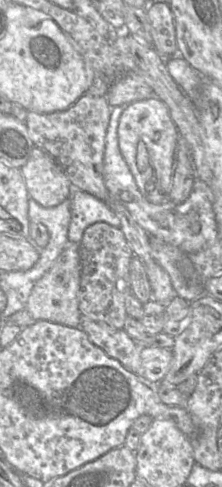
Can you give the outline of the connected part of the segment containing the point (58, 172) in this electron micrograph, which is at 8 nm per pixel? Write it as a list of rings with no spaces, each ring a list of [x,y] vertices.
[[[34,147],[20,169],[29,197],[42,207],[55,207],[70,196],[72,185],[67,174],[44,150]]]

